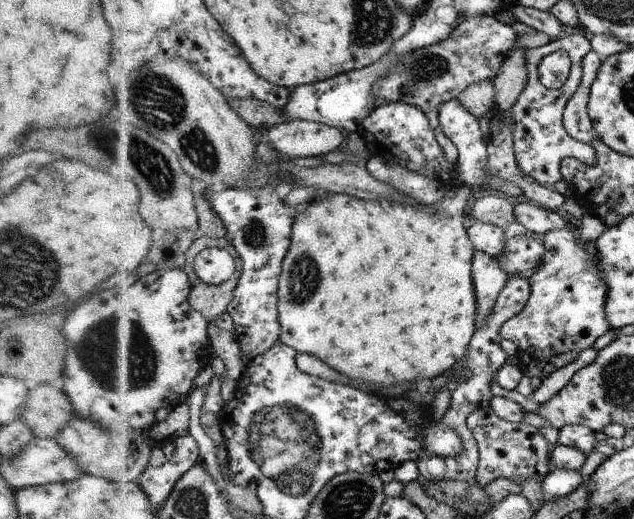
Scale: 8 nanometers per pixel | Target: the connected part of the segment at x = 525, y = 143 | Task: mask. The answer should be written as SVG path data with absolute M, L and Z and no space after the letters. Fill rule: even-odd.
M583 31L576 36L553 39L546 46L527 50L528 84L517 102L509 111L509 118L514 124L514 151L517 154L519 169L538 184L552 187L562 179L562 162L567 158L578 159L587 167L596 164L595 150L590 144L584 144L571 138L565 128L565 109L578 91L582 79L583 58L592 50L590 37ZM556 51L567 52L572 61L572 68L567 83L559 89L550 89L541 82L542 61Z

